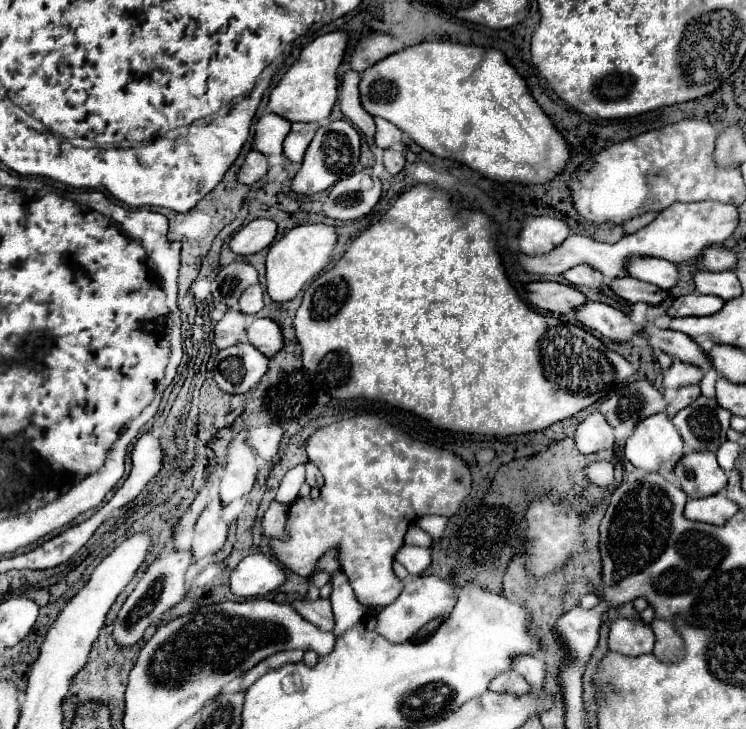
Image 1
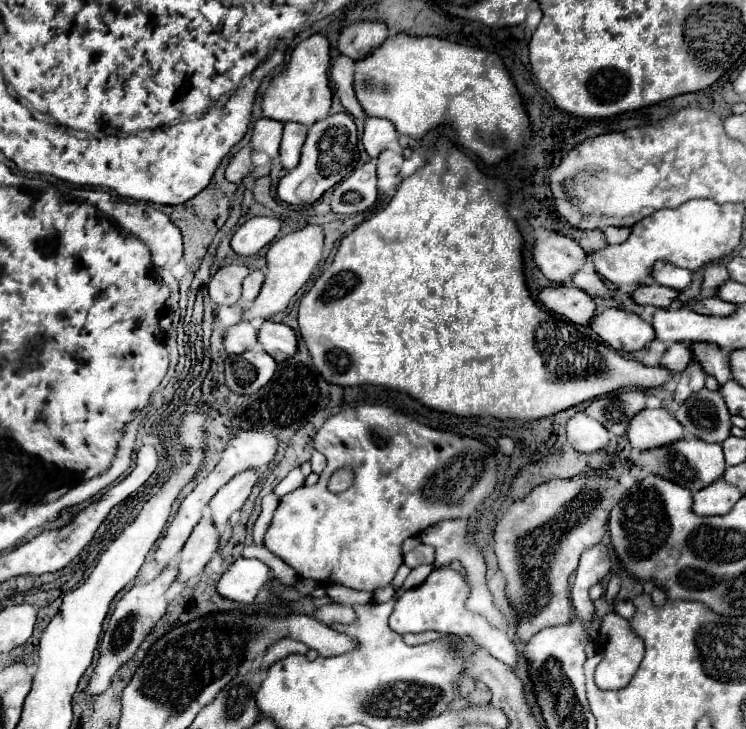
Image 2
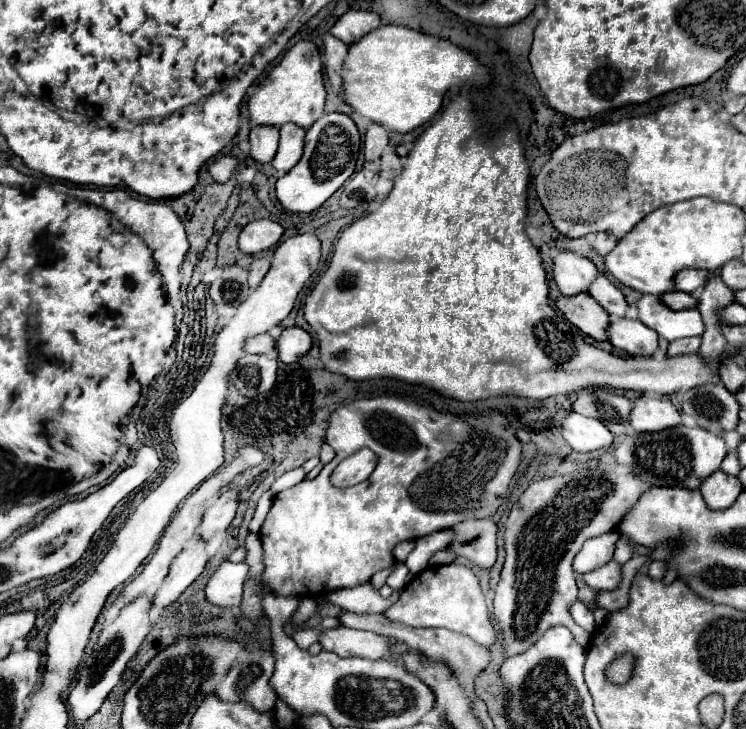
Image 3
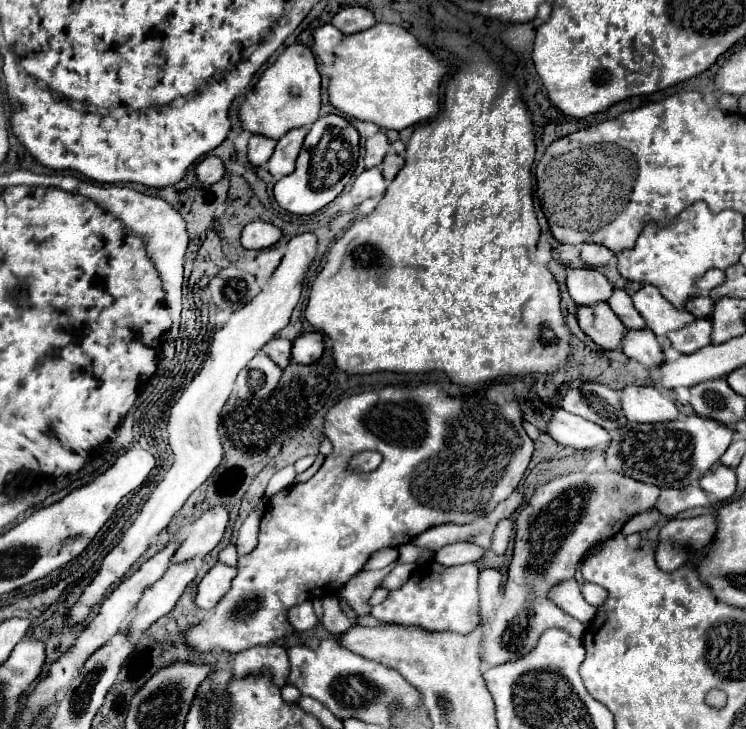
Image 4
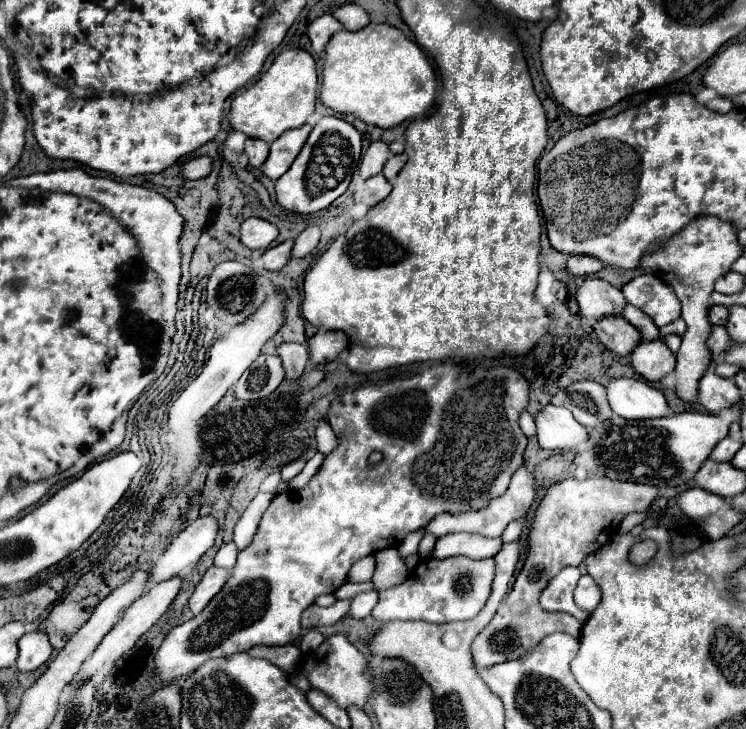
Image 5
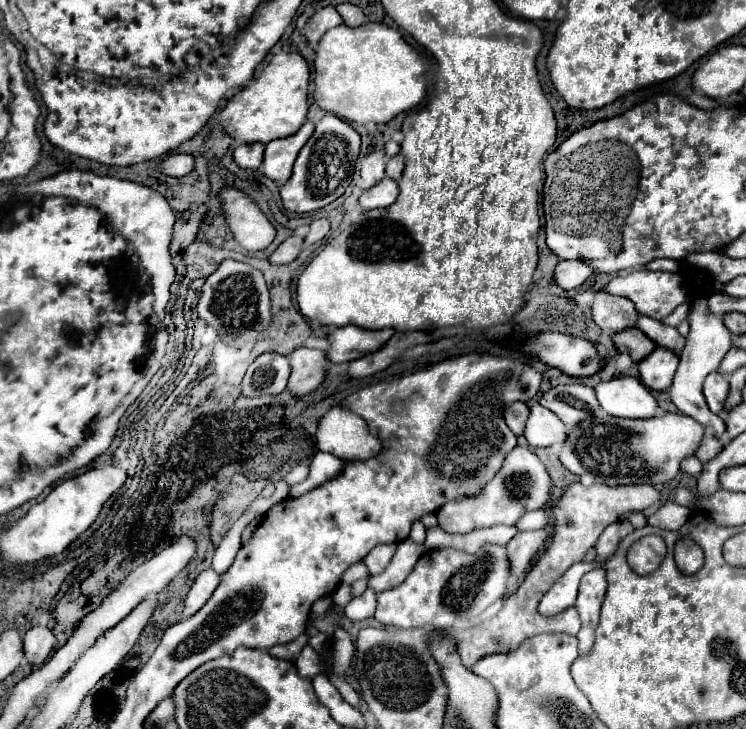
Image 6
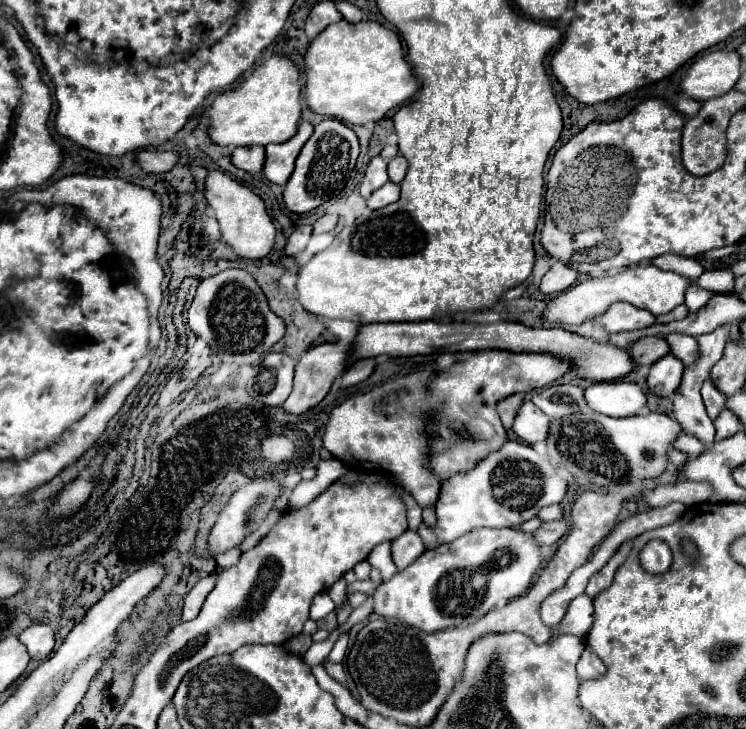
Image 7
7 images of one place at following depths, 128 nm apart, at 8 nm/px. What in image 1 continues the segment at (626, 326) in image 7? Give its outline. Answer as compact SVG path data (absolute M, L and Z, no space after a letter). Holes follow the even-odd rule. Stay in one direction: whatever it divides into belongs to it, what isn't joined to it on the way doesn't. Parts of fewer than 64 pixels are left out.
M530 218L520 230L520 250L528 256L548 254L552 248L560 246L570 236L568 226L556 218Z

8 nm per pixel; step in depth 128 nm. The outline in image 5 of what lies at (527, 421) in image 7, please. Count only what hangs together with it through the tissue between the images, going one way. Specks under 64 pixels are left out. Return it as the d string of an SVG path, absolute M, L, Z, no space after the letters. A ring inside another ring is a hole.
M544 406L536 416L536 438L540 448L548 450L574 450L586 442L588 432L574 416L562 406Z

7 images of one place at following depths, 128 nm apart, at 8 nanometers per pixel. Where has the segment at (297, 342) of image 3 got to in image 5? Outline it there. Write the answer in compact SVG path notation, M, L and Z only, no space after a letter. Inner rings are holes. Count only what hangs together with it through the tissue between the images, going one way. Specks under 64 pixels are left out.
M318 332L310 338L310 360L314 364L328 364L348 350L348 336L344 332Z

